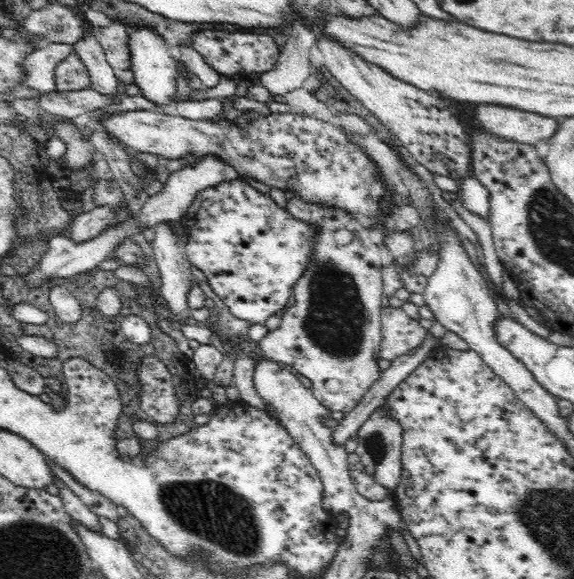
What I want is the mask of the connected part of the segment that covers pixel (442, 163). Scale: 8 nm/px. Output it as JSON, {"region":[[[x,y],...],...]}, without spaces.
{"region":[[[318,42],[321,49],[322,68],[330,72],[330,80],[338,80],[350,96],[354,96],[354,104],[362,112],[370,112],[386,132],[390,132],[390,140],[430,172],[460,180],[471,172],[471,146],[468,145],[468,129],[460,118],[455,118],[452,109],[441,97],[427,93],[404,81],[396,80],[383,68],[367,63],[361,56],[357,58],[348,54],[330,42]]]}

